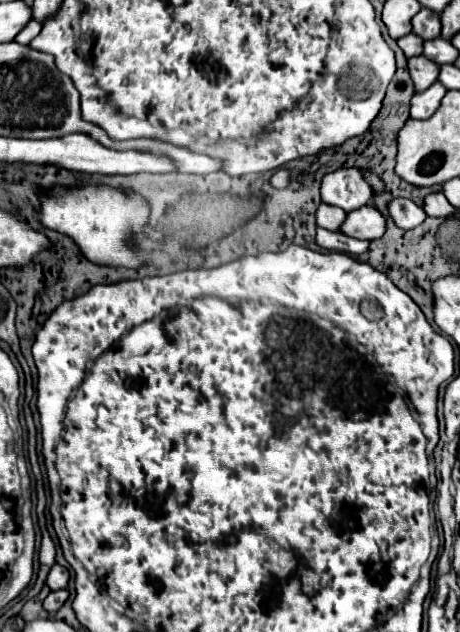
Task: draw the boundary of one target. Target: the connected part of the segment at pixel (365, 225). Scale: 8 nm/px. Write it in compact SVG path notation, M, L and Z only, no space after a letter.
M373 204L349 212L345 224L341 226L343 234L361 240L377 240L385 234L385 230L387 230L387 220Z

